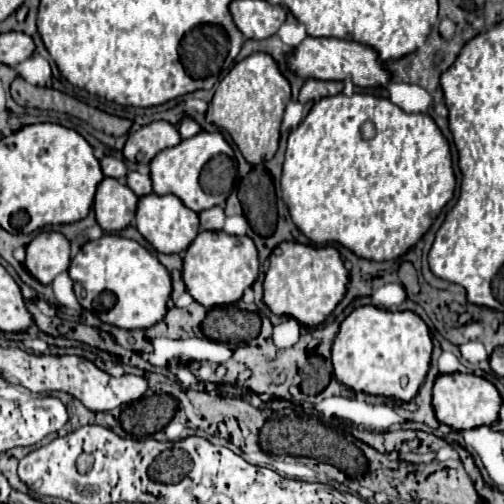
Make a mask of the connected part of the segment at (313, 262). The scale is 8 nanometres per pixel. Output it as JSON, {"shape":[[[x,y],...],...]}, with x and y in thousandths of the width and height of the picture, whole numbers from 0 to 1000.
{"shape":[[[556,482],[536,506],[536,534],[524,554],[524,601],[544,625],[591,633],[607,649],[627,649],[667,613],[687,581],[690,538],[663,490],[615,490],[599,482]]]}

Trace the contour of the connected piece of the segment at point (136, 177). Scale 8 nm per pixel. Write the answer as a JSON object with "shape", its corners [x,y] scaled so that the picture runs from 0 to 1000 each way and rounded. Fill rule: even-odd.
{"shape":[[[274,339],[254,343],[250,367],[254,367],[274,391],[286,391],[286,387],[298,387],[298,383],[302,383],[302,359],[298,359],[298,351],[294,351],[294,347],[282,347],[282,343],[274,343]]]}

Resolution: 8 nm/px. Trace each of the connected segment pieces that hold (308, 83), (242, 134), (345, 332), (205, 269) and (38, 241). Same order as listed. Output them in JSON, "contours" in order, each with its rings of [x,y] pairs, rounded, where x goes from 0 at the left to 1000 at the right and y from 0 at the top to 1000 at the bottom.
{"contours":[[[[607,157],[599,177],[595,177],[595,204],[611,200],[631,200],[639,192],[671,188],[679,181],[679,161],[631,161],[631,157]]],[[[504,105],[468,125],[456,145],[433,165],[415,204],[407,238],[456,264],[460,280],[500,327],[516,327],[544,312],[556,276],[556,244],[563,212],[575,200],[575,165],[556,145],[536,109]]],[[[742,605],[702,613],[659,688],[663,744],[679,764],[730,784],[762,784],[790,796],[817,796],[853,732],[857,673],[849,645],[817,617],[766,617]]],[[[401,458],[365,510],[365,562],[373,581],[409,613],[448,609],[480,593],[484,573],[512,550],[512,498],[496,470],[464,470],[444,458]]],[[[83,458],[52,490],[52,530],[83,565],[99,565],[135,526],[139,478],[115,458]]]]}

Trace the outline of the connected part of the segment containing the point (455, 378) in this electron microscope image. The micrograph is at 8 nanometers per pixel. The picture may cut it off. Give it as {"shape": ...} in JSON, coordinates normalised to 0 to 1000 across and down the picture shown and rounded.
{"shape":[[[873,744],[861,760],[861,815],[873,839],[897,847],[901,855],[940,851],[952,843],[976,843],[988,835],[988,815],[996,808],[996,788],[988,772],[944,744]]]}

